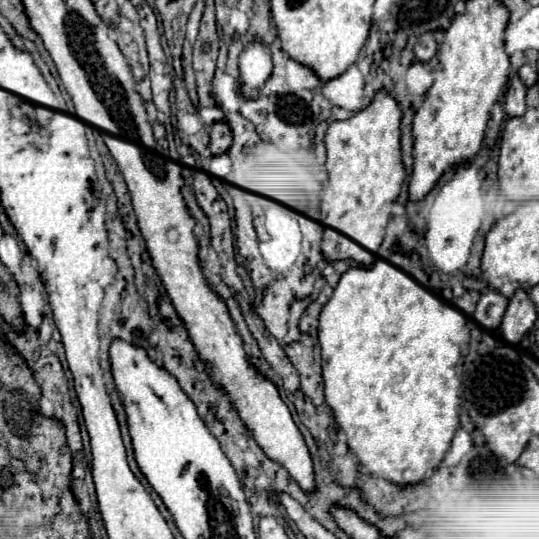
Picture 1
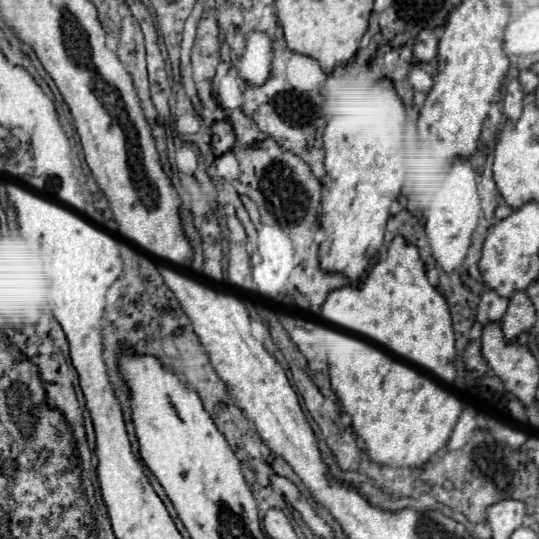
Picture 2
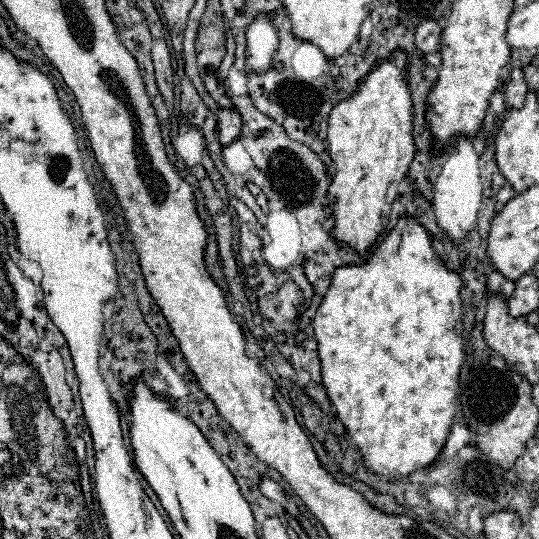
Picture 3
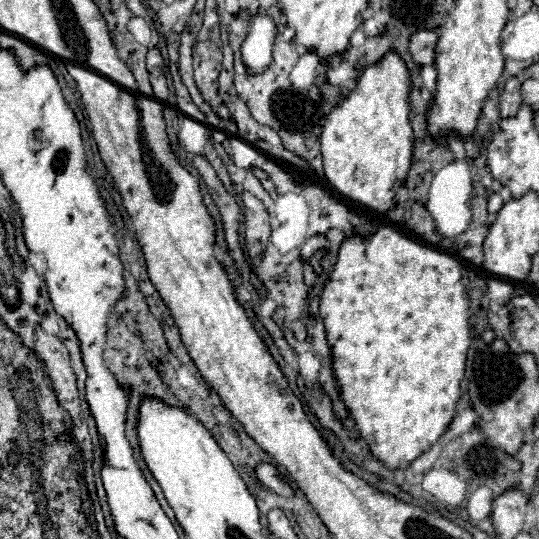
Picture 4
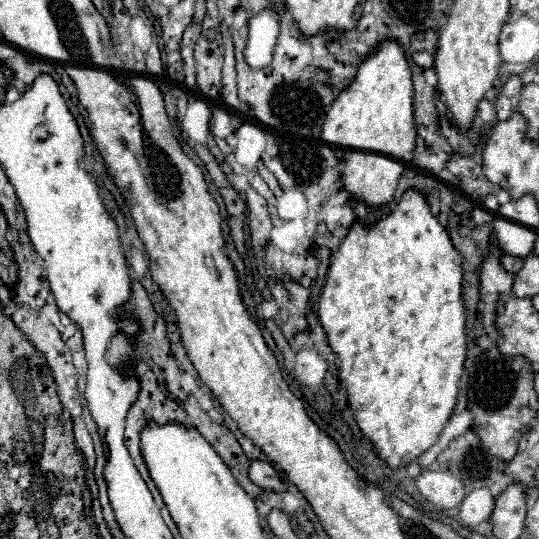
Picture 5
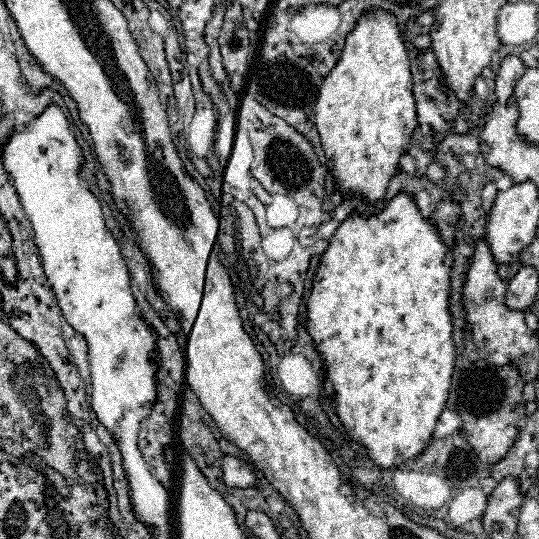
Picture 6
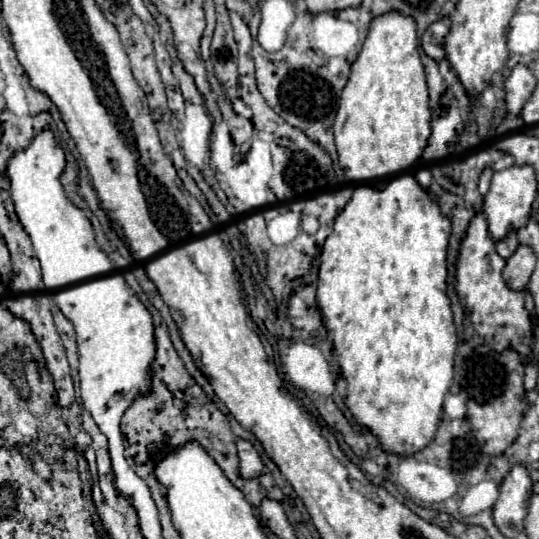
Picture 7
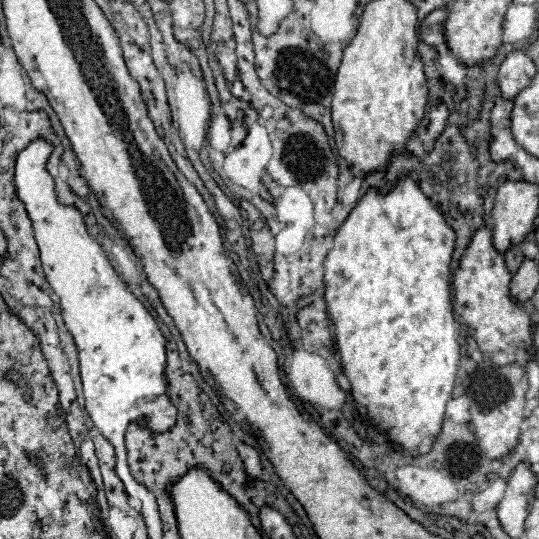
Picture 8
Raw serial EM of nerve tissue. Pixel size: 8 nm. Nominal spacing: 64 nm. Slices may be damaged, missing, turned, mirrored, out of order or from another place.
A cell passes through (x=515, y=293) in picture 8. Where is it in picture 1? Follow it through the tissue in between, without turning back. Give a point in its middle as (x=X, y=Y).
(x=521, y=315)

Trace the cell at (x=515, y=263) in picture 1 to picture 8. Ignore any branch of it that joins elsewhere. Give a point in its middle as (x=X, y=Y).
(x=517, y=202)

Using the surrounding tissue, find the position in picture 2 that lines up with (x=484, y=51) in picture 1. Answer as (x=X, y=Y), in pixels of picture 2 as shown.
(x=483, y=54)

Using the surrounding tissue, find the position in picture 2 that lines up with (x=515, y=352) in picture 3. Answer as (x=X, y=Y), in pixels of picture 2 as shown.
(x=508, y=369)

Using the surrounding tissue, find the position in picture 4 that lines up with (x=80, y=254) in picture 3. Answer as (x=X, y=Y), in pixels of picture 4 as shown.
(x=83, y=246)

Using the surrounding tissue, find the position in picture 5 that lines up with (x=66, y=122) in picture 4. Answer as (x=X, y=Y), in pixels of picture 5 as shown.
(x=67, y=119)

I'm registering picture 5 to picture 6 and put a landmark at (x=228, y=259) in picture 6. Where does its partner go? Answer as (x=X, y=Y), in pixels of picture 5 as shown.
(x=239, y=247)

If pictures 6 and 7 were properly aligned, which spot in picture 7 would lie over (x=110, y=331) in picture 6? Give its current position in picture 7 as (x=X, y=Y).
(x=99, y=317)

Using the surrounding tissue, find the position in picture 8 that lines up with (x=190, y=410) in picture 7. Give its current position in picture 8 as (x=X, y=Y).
(x=194, y=422)

